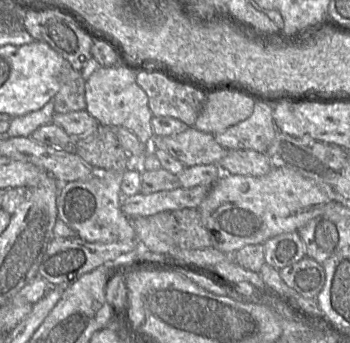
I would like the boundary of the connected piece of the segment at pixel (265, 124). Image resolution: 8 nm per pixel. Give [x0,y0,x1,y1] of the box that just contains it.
[214,102,276,153]

